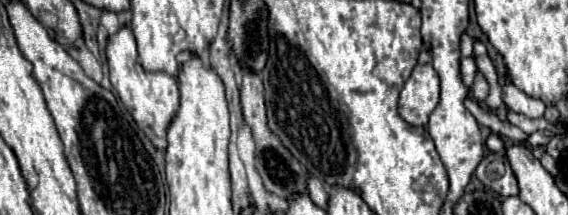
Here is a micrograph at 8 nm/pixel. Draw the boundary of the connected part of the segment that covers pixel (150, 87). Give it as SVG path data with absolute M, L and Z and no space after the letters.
M122 27L118 33L110 35L106 55L110 65L110 83L118 91L118 97L124 103L126 111L132 115L132 119L144 131L144 135L152 141L152 145L164 151L168 147L168 141L166 141L168 125L172 123L180 107L180 91L178 91L176 79L168 73L148 73L140 67L136 41L130 27Z

